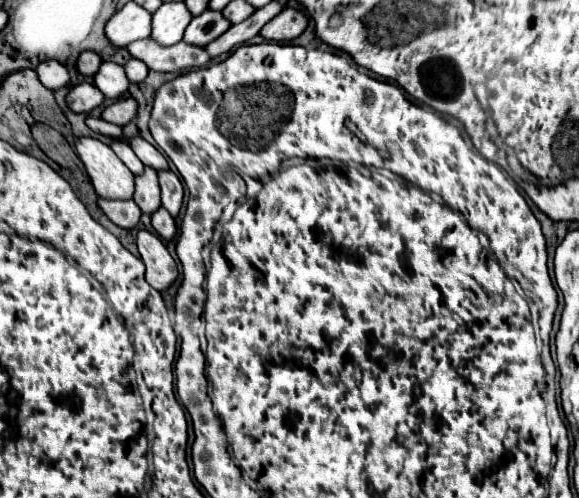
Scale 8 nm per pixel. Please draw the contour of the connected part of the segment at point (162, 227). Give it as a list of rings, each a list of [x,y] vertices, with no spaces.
[[[159,208],[159,210],[155,210],[155,212],[151,214],[151,226],[153,226],[155,232],[157,232],[159,236],[163,236],[165,240],[171,240],[171,238],[175,236],[175,232],[177,232],[175,220],[173,220],[173,216],[171,216],[169,212],[165,212],[165,208]]]

